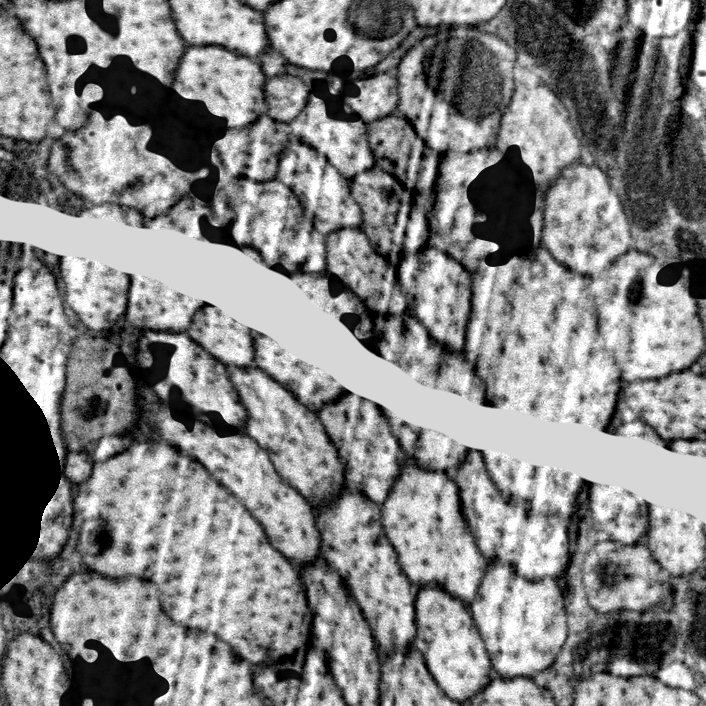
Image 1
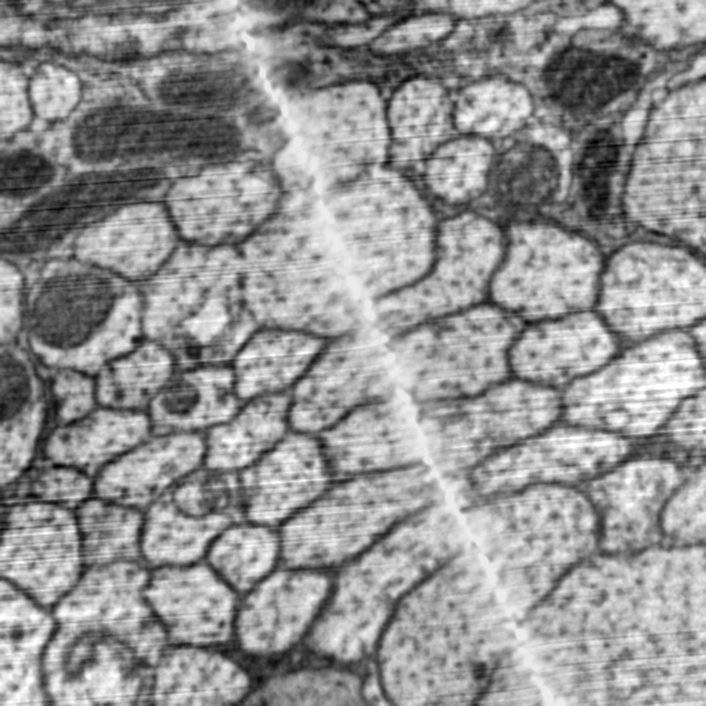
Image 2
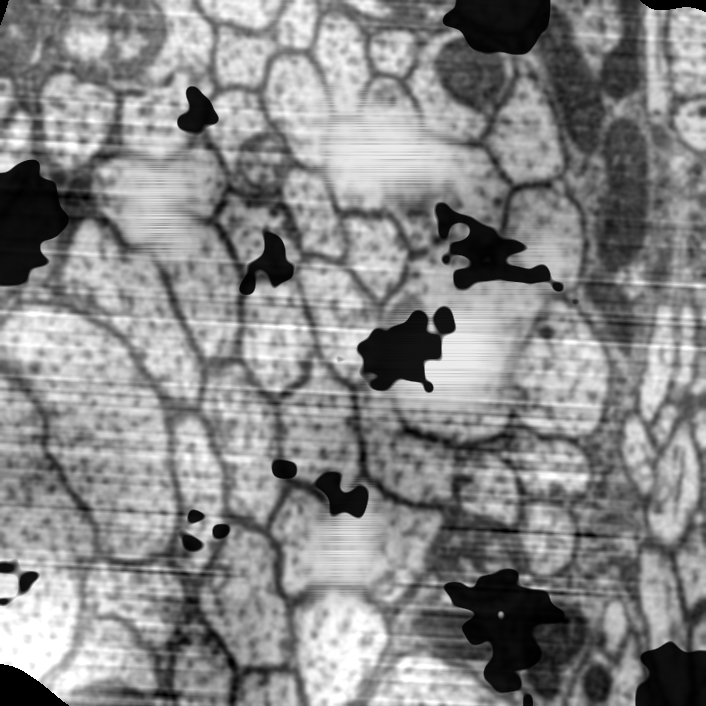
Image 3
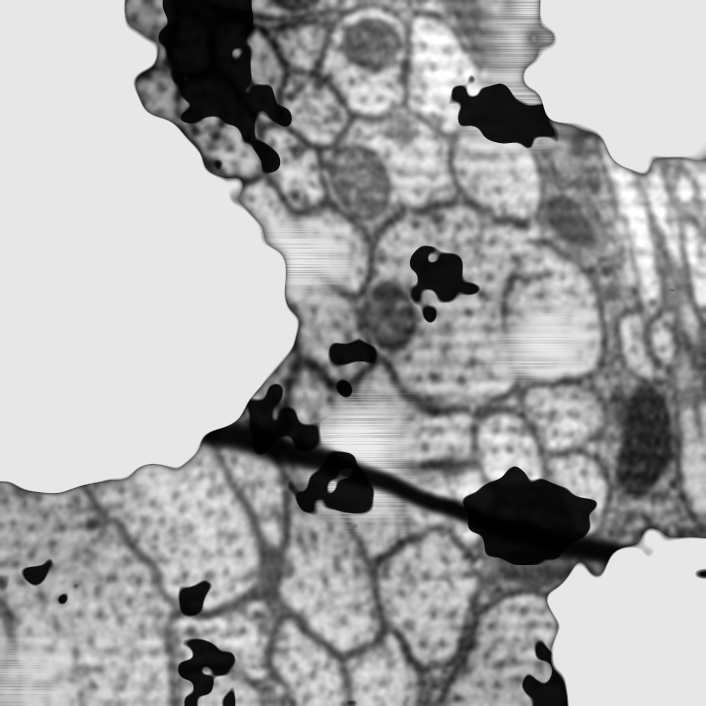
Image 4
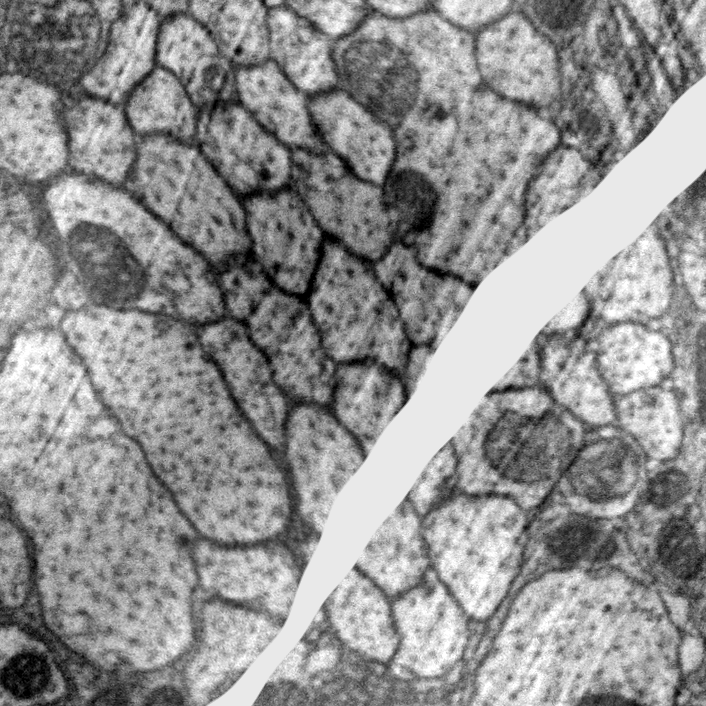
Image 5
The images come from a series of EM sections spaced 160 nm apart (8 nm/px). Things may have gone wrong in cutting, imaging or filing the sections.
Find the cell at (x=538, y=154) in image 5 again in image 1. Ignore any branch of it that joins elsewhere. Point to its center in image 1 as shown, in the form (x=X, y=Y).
(x=531, y=334)

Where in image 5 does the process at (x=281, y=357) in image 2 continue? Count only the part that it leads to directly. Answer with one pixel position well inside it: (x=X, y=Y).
(x=368, y=146)

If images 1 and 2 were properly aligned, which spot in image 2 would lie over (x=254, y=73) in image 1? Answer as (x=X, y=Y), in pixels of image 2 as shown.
(x=41, y=506)

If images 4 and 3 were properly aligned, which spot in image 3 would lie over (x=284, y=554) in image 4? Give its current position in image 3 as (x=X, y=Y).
(x=214, y=543)

